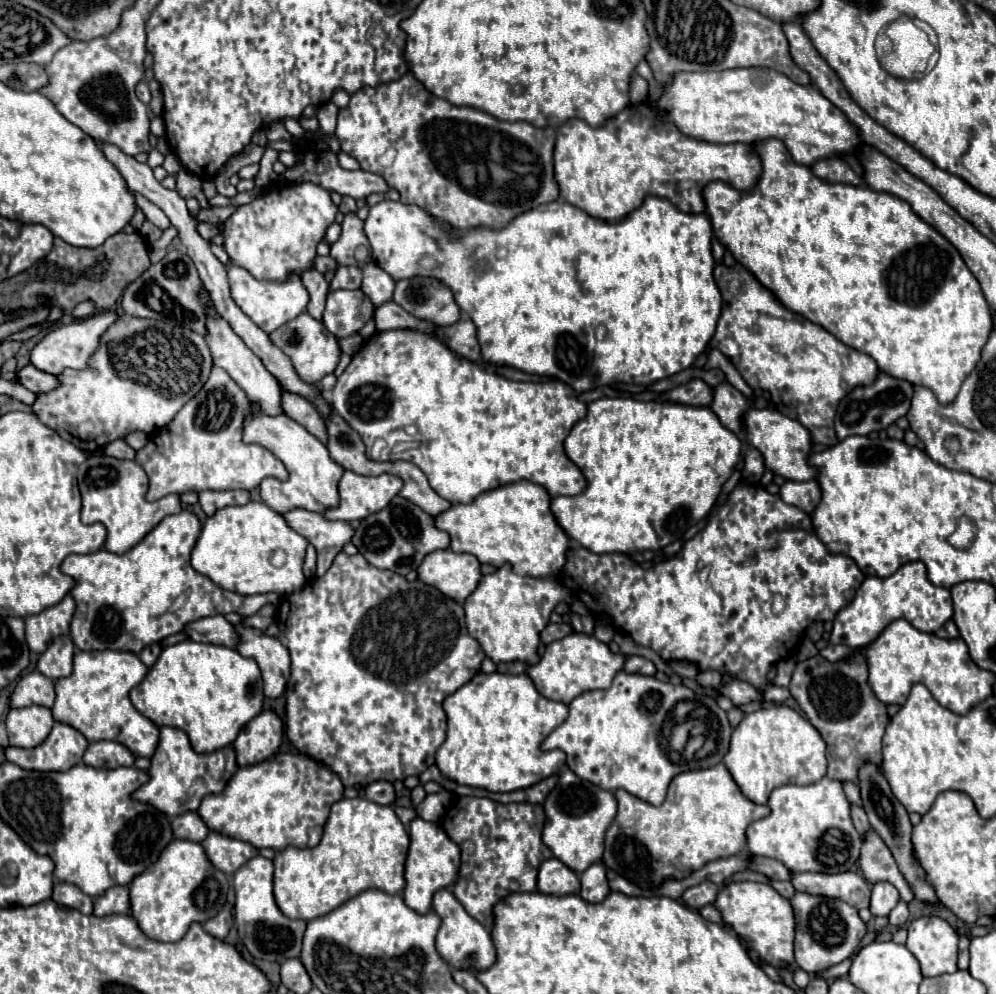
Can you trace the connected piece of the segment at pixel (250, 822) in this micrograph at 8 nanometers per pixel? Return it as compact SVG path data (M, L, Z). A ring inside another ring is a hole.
M278 753L272 759L252 765L252 767L240 767L232 779L226 783L224 791L218 795L208 795L202 799L198 807L198 815L208 825L210 831L222 833L224 837L246 841L254 847L270 847L274 851L280 851L288 845L292 847L314 847L320 841L322 827L328 819L328 811L332 803L342 799L342 783L340 779L322 763L316 763L314 759L300 755L300 753Z

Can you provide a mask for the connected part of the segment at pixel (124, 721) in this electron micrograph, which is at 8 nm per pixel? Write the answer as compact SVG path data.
M78 651L78 655L74 655L72 675L56 681L52 717L78 729L88 741L112 739L114 727L114 739L120 739L134 755L150 757L156 749L158 727L140 715L128 697L128 691L144 679L146 671L146 665L130 651Z

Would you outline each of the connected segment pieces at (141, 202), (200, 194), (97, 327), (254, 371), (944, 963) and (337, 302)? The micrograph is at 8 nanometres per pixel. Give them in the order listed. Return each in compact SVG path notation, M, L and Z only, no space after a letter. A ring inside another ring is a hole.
M130 191L132 195L134 195L134 199L136 199L136 205L144 211L144 215L146 215L146 219L150 219L156 227L160 227L162 231L164 229L168 229L170 227L170 219L154 205L154 203L150 203L148 199L144 199L140 193L134 193L134 191Z
M188 169L178 171L178 175L176 175L176 191L178 191L178 195L182 199L190 199L190 197L198 199L200 209L210 209L212 207L208 203L206 195L204 195L204 191L202 191L202 181L196 175L192 175Z
M98 313L92 315L90 319L84 321L72 321L68 325L62 325L50 333L46 333L46 337L32 349L30 353L30 363L50 375L60 375L64 369L84 369L92 351L96 349L96 343L100 341L100 335L108 329L108 325L112 325L116 321L114 313Z
M200 289L200 299L206 303L206 341L208 341L208 347L212 351L214 365L224 369L242 387L242 391L252 401L260 403L260 409L266 415L282 413L282 407L280 407L280 385L274 379L274 375L268 375L268 369L264 367L264 363L260 363L260 357L256 357L254 351L248 349L246 343L232 331L230 323L218 315L214 303L210 301L210 293L206 289Z
M920 917L908 925L906 947L918 959L924 977L956 971L958 933L942 917Z
M334 291L328 295L324 311L324 327L336 337L348 337L358 333L362 325L372 317L372 301L358 291Z

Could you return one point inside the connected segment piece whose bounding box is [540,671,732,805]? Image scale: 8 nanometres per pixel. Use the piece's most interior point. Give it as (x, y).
(611, 738)

